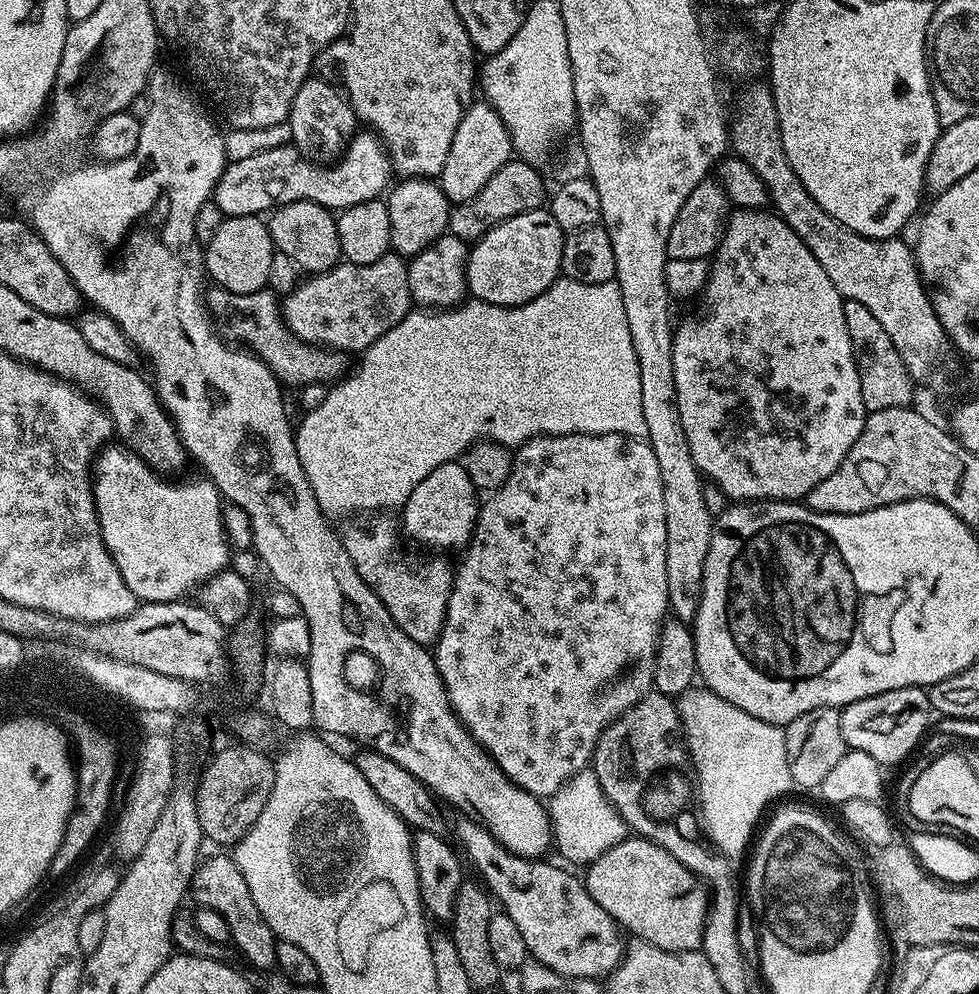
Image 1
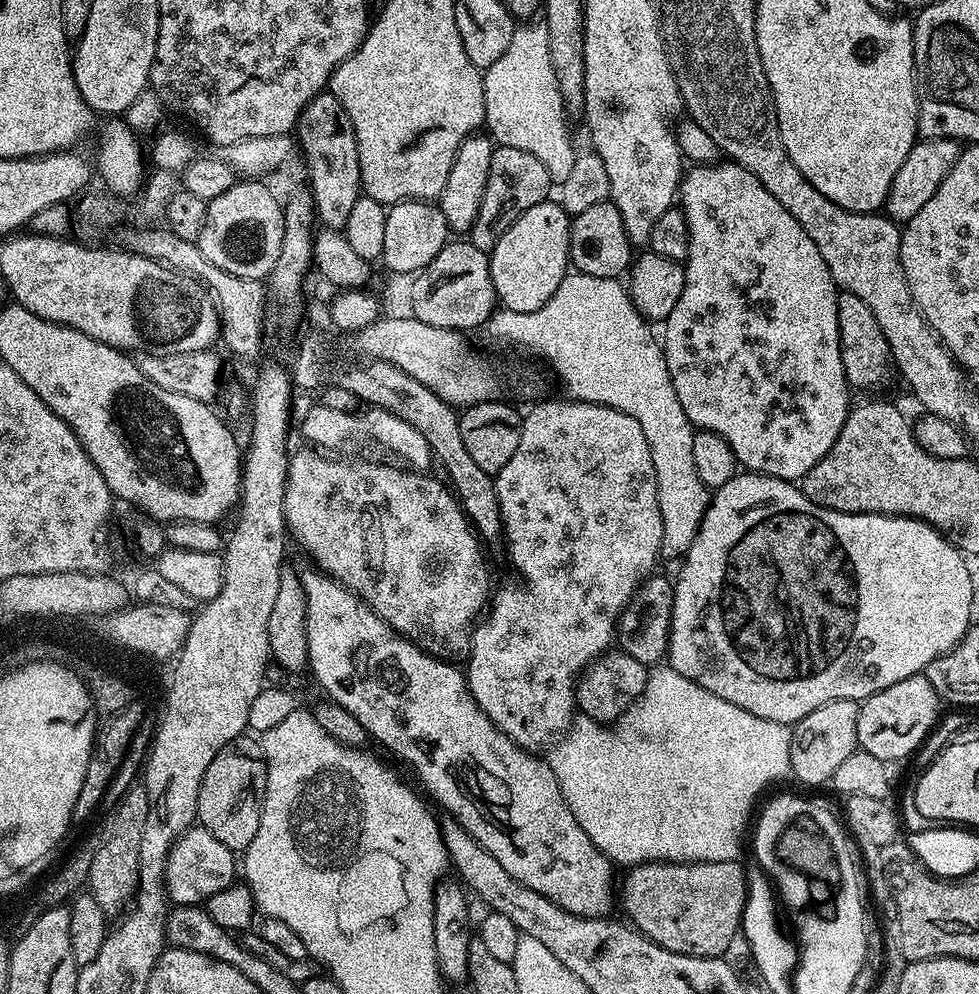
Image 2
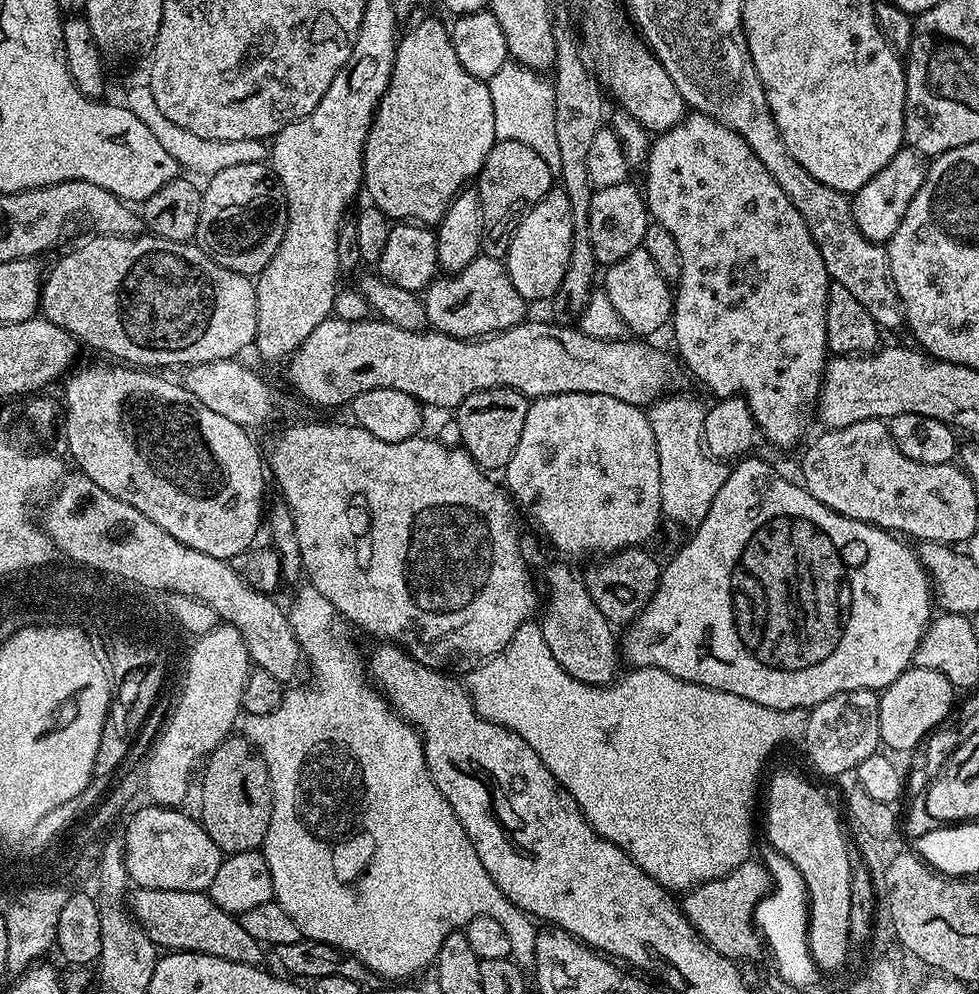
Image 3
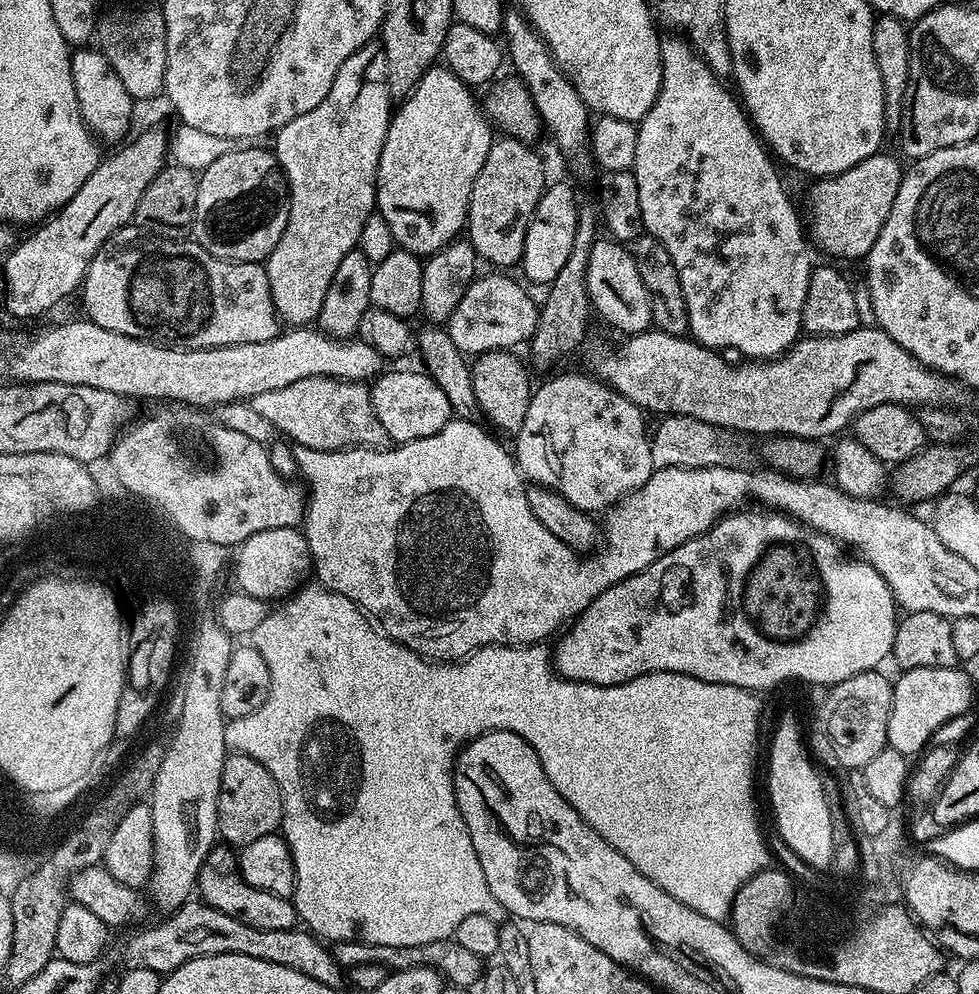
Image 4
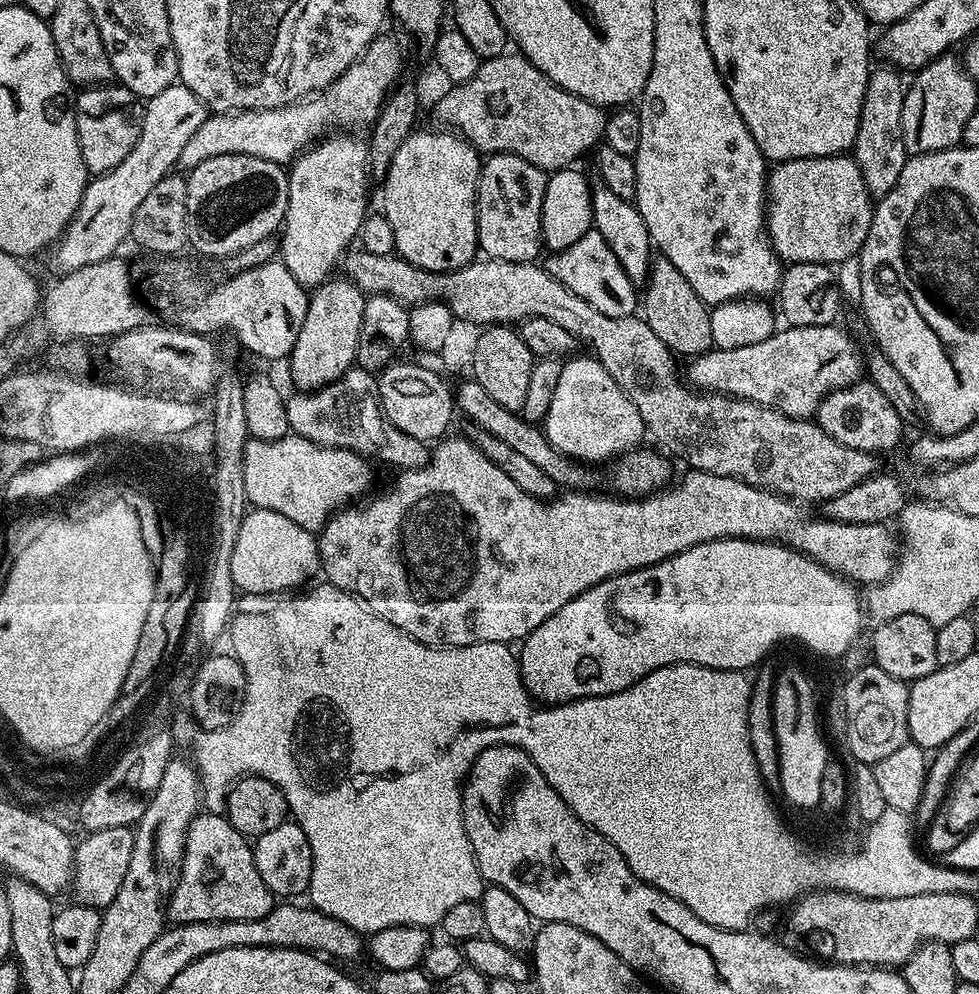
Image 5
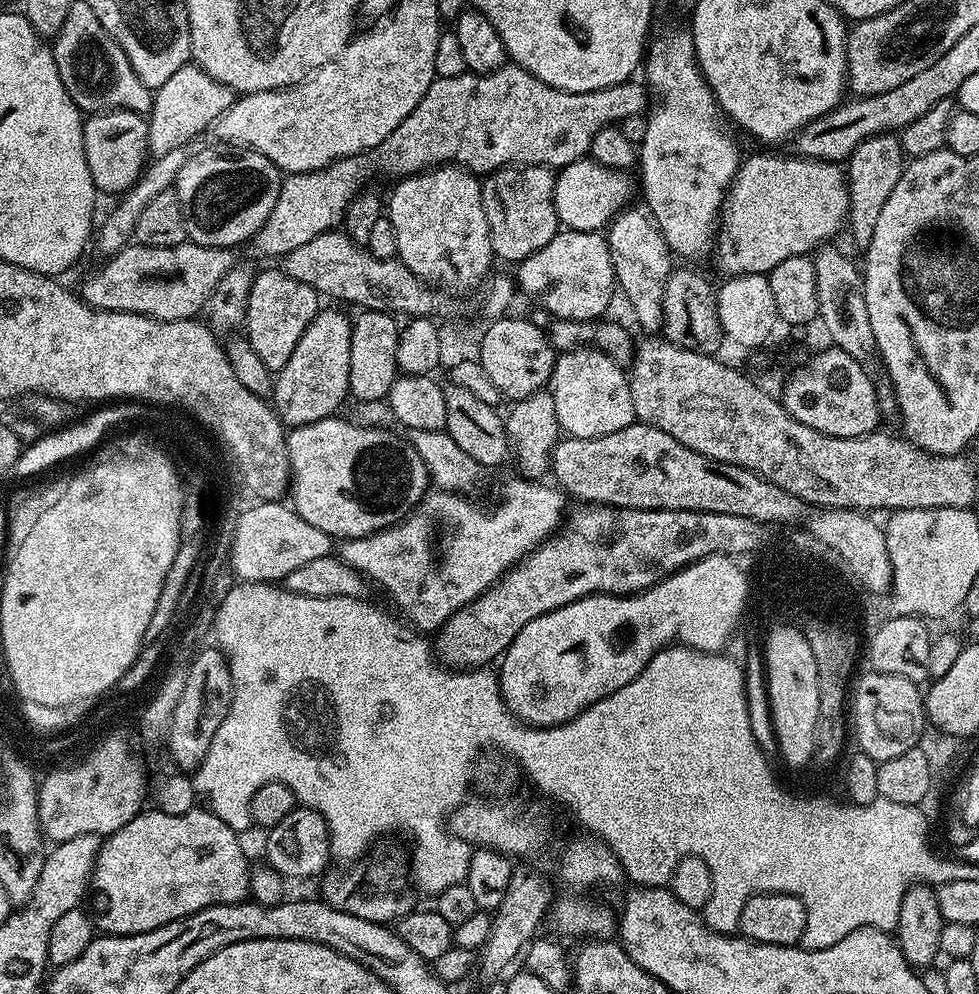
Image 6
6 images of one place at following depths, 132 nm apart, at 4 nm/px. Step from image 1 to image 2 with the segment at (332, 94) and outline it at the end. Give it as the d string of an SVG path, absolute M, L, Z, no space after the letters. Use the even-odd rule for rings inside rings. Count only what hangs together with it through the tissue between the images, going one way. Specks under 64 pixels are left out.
M320 92L300 111L300 121L294 129L298 152L304 155L308 174L308 190L312 193L317 221L325 228L343 231L351 207L362 194L360 167L358 166L358 142L354 126L346 110L331 92Z

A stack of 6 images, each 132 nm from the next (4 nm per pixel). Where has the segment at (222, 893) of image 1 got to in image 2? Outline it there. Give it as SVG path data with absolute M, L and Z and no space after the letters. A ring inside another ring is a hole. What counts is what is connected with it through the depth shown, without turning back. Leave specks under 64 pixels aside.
M193 826L176 839L170 850L164 871L164 887L173 905L200 906L214 894L231 886L237 876L238 860L234 853L222 846L214 834L202 827Z

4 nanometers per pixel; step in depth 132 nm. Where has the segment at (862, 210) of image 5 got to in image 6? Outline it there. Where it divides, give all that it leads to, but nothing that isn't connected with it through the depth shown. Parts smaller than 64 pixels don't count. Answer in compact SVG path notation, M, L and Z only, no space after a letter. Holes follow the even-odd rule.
M789 154L789 156L752 156L743 161L736 177L732 180L724 197L724 207L718 221L718 231L714 245L714 257L716 264L725 272L725 277L750 275L752 273L769 273L778 266L778 262L786 262L786 258L795 256L807 256L815 253L821 246L827 245L829 241L836 238L842 232L848 219L848 178L845 169L839 163L831 160L809 160L803 156Z

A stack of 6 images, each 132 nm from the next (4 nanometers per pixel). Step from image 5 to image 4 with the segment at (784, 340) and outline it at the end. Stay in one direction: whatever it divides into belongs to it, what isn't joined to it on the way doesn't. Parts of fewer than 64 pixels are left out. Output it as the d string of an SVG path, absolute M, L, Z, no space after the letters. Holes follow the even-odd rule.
M858 327L855 328L852 332L847 332L846 334L842 334L841 336L814 336L811 334L805 335L803 338L796 341L795 344L792 345L788 351L783 352L780 356L776 357L774 360L752 360L751 362L740 362L744 364L727 364L726 361L723 360L721 353L717 351L715 348L704 348L701 344L697 344L695 340L689 338L687 335L683 336L675 336L674 334L666 334L665 332L661 332L659 330L649 330L647 332L637 332L635 334L629 335L627 338L621 339L624 340L621 342L617 348L608 348L604 353L599 356L598 353L592 352L588 356L588 368L587 371L589 373L595 374L599 379L603 380L605 384L609 384L612 389L615 390L618 394L622 394L627 400L630 402L634 402L638 405L645 413L651 414L651 412L660 412L659 414L667 414L669 416L689 416L690 418L694 418L698 422L706 422L707 424L713 424L716 428L723 428L733 434L741 434L740 432L749 432L752 436L760 436L759 438L771 438L773 436L796 436L800 440L815 440L817 442L823 441L825 438L823 436L832 436L835 437L837 434L835 432L840 432L844 427L851 425L853 421L855 421L856 417L860 415L860 413L865 412L866 410L870 410L874 406L882 406L883 404L903 404L905 406L927 406L929 408L943 408L945 406L956 406L956 403L960 400L960 391L959 385L952 380L949 376L943 376L941 372L934 372L931 368L925 366L922 362L918 362L915 360L912 355L910 355L906 350L902 350L902 346L898 346L898 342L894 342L894 338L890 338L890 334L886 334L880 327Z

